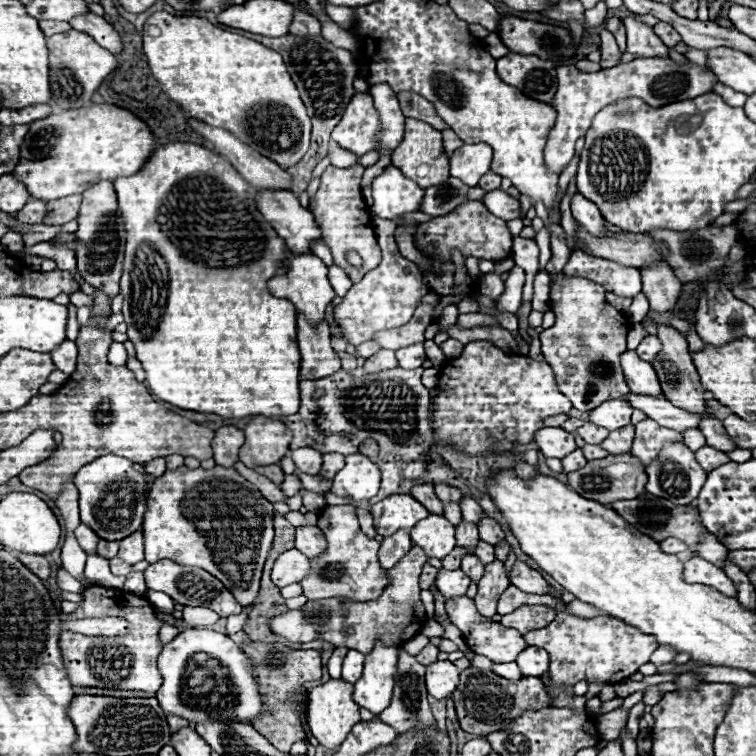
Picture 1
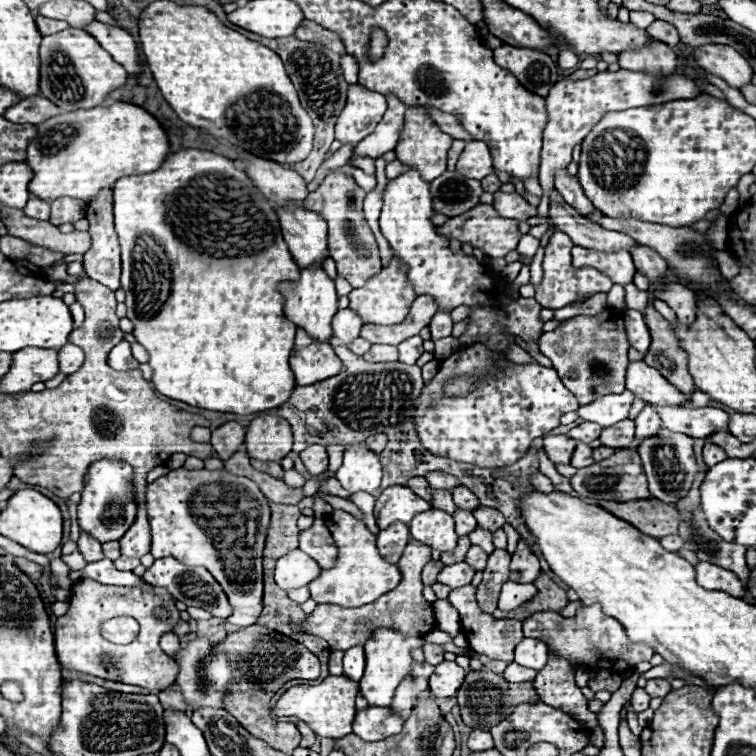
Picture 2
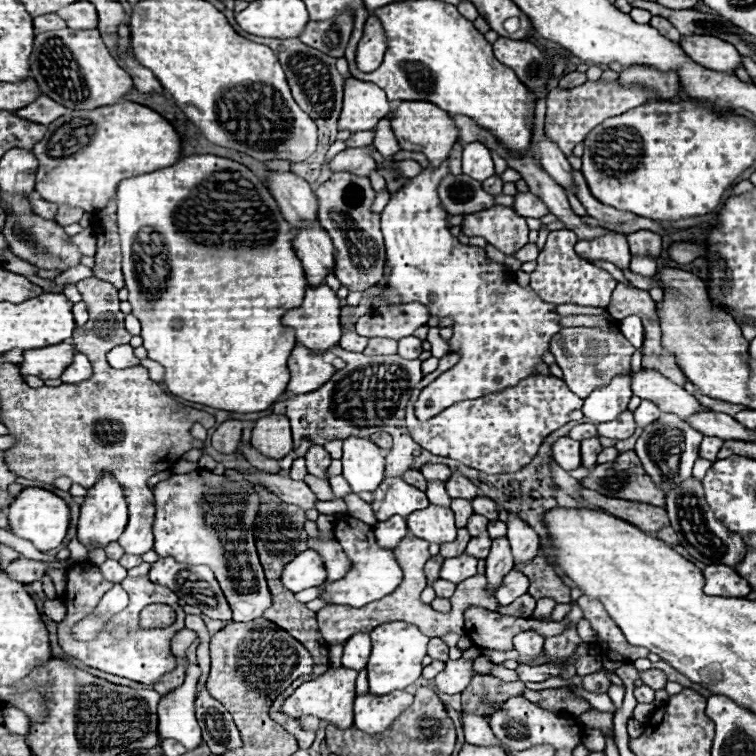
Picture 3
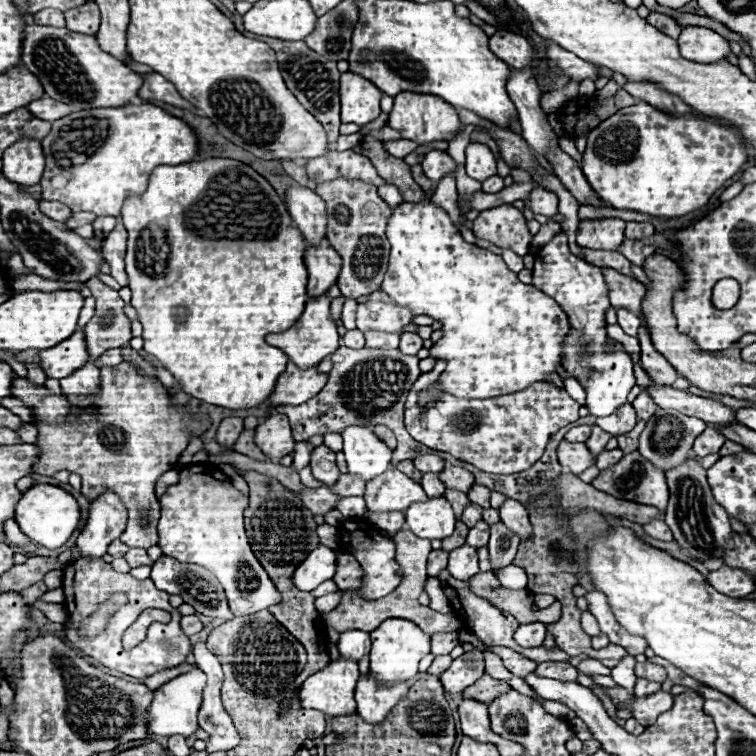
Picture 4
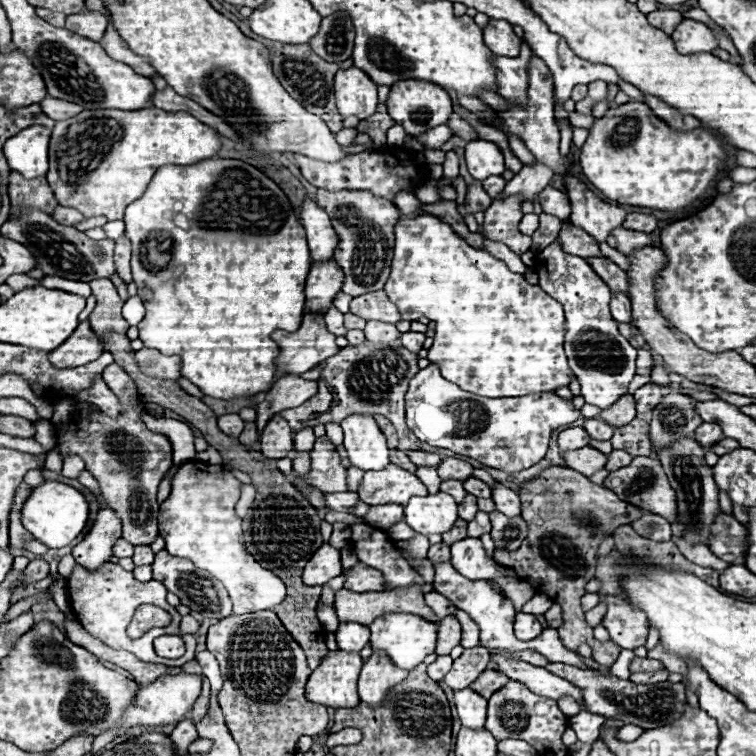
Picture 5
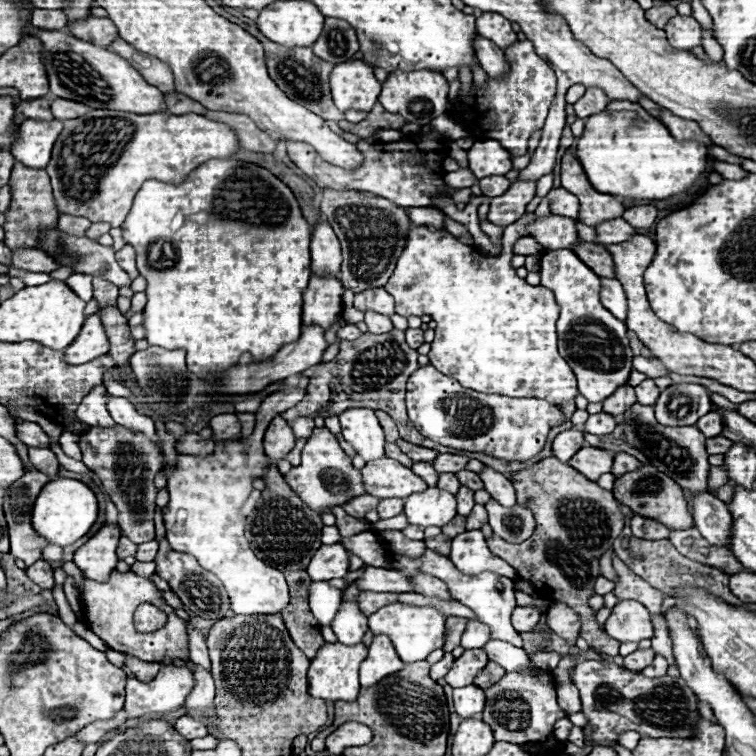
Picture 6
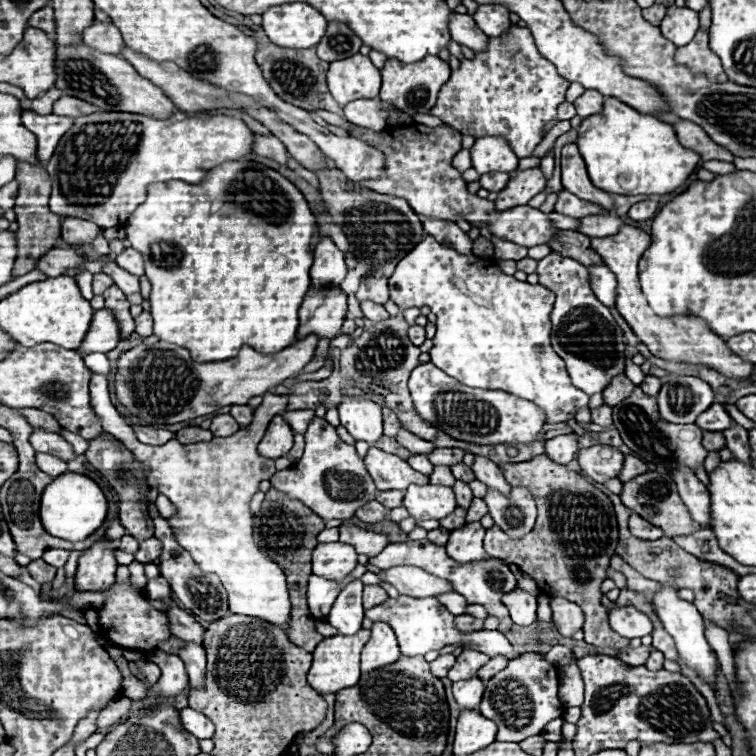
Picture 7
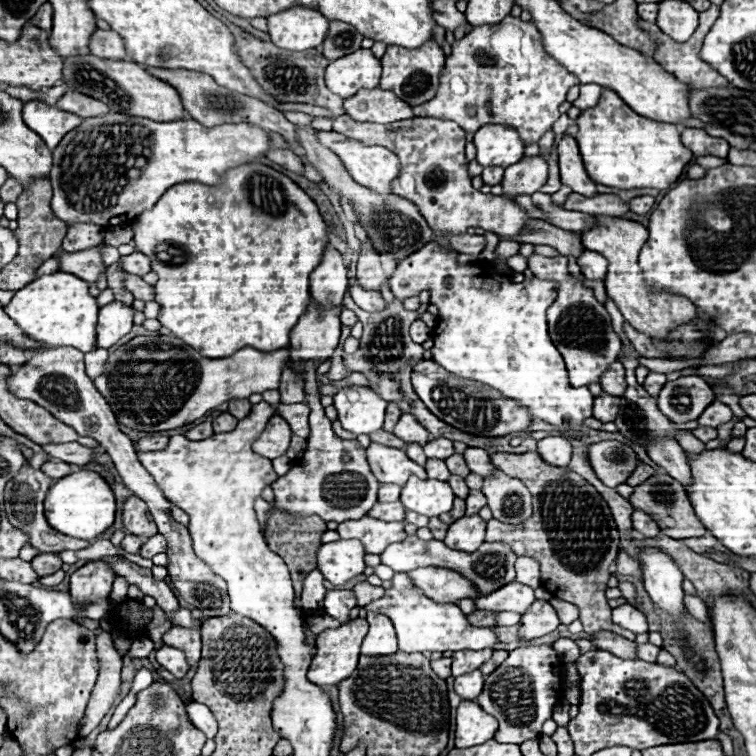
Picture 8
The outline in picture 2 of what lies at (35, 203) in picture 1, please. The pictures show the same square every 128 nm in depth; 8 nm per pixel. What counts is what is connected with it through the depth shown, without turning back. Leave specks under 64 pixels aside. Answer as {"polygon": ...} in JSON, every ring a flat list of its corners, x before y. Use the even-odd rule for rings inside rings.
{"polygon":[[30,198,24,208,24,214,34,220,48,220,50,218,50,204,40,198]]}

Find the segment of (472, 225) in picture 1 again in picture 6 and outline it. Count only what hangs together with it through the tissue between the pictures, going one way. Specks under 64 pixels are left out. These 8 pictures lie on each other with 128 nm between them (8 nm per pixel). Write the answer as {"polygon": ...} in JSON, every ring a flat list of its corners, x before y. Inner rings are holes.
{"polygon":[[516,180,512,186,490,202,488,220,496,226,506,228,508,224,516,222,526,214,526,204,536,196,536,182,534,180],[520,238,514,244,514,254,522,254,522,256,538,256,540,252,544,252,542,246,538,246,536,242,530,242,528,238]]}

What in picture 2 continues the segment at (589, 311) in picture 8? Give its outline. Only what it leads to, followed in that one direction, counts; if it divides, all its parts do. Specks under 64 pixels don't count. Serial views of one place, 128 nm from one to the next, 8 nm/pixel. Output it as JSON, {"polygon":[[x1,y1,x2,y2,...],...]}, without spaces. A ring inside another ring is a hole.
{"polygon":[[556,230,548,244,546,244,546,256,542,262,542,282,536,286,536,300,542,304,542,308,560,308,560,304,570,304,570,302,580,302,586,300,598,292,608,292,612,288,612,280,608,276,602,276,602,272,598,272,596,268,574,268,572,264,572,250,574,242,570,240,570,236,562,234,560,230],[624,390,620,394,606,394,606,396,600,396,598,400,594,400,594,404,580,406,578,416,606,428,606,426,612,426,612,424,628,418,632,400,634,400,634,394,630,390]]}

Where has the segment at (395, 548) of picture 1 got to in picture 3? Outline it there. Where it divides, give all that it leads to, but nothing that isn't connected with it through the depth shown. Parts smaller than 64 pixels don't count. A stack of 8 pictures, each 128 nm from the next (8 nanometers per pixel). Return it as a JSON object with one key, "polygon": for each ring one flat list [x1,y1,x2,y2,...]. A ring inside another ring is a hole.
{"polygon":[[392,516,390,520,384,522,376,522,374,524,374,532,376,532,376,540,382,548,396,548,396,544,406,536,408,528,406,528,406,520,402,516]]}

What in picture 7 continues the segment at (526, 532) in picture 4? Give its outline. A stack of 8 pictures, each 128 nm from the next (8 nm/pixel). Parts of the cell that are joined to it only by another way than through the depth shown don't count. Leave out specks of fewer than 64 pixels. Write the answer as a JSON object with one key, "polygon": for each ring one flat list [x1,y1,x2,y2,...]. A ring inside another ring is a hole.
{"polygon":[[476,456,474,458,474,464,472,464,472,470,474,470,474,476,484,482,486,486,490,488,496,488,504,494,510,492,510,484,504,480,502,476,502,470,498,468,498,464,494,464,490,458,486,456]]}

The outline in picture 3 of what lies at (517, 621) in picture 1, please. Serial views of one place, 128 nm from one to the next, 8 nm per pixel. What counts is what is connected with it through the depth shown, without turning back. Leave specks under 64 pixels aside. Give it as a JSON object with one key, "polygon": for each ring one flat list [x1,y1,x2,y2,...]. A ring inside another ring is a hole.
{"polygon":[[542,548,538,550,536,558,530,560,530,564,516,564,518,570,522,570,530,578,528,594,538,598,552,598,558,604,570,604,570,588,560,580,560,576,554,572,554,568,548,564,548,558,544,556]]}

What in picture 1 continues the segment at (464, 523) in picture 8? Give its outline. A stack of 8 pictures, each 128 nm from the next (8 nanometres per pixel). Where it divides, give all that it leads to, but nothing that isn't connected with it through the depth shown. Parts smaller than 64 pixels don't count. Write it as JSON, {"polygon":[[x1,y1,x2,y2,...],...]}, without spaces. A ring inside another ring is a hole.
{"polygon":[[442,568,438,572,438,578,436,578,436,586,446,598,464,596,466,590,468,590,468,584,470,584,470,578,462,570,446,570,446,568]]}

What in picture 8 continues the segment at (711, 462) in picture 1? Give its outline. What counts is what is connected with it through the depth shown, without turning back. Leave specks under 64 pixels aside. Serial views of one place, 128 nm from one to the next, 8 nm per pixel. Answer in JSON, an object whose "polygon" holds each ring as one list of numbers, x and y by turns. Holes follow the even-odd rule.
{"polygon":[[714,402,710,404,710,408,706,408,706,412,702,412,702,416,698,418,698,424,700,426,712,426,712,428,718,428,720,424,728,422,732,418,732,410,722,404,722,402]]}

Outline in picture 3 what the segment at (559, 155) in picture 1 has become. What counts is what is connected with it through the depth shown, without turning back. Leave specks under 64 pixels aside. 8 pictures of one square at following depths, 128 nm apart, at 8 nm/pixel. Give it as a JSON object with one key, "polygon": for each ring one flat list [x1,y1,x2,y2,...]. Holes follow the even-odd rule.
{"polygon":[[602,80,586,82,582,86,572,88,572,90,554,88,548,94,548,98,546,98,546,104,548,104,548,112,546,112,546,136,552,142,556,142,558,148,564,154,572,154,574,146,580,144,586,138,586,134,592,128,596,128,598,124,602,124,606,118,624,114,630,108,646,104,648,100,654,100,654,96,646,88,640,88,640,86,622,88,616,82,602,82]]}

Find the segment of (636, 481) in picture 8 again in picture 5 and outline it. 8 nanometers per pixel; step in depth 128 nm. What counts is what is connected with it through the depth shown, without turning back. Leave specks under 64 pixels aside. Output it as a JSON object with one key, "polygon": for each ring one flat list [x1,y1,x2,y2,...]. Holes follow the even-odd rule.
{"polygon":[[612,450,612,454,608,456,608,462,606,462,606,470,612,472,612,470,618,470,622,466,628,466,632,462,634,456,630,456,626,450]]}

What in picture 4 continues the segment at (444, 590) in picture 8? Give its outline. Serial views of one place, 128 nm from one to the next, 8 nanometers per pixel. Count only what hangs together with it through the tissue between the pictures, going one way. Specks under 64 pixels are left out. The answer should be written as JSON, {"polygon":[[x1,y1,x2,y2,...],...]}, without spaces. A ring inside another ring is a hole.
{"polygon":[[338,552,338,570,334,574,334,582,340,590,356,590,362,588,362,568,354,560,354,556,346,552]]}

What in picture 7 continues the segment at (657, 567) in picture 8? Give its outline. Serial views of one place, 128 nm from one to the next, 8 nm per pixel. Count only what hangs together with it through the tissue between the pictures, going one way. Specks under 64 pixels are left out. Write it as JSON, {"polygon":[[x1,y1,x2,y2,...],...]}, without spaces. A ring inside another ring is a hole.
{"polygon":[[662,584,660,590,654,594,652,604,656,606,654,610,656,610,656,614,660,616,664,628,672,634,672,638,674,638,674,642,676,642,676,648,678,648,678,654,682,656,682,660,684,660,688,666,692,666,692,668,698,672,698,676,700,676,706,684,714,686,716,654,710,650,710,646,708,646,706,638,704,638,704,618,702,618,702,614,696,610,696,606,694,606,692,602,682,600,682,598,678,596,678,588,670,588,670,586,666,586,666,584]]}

